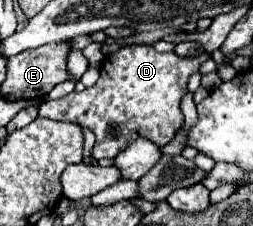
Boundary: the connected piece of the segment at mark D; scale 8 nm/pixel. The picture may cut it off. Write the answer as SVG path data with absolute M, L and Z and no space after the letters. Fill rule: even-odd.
M125 46L103 60L101 76L95 86L83 92L71 92L59 100L45 100L39 106L39 116L69 120L89 128L95 134L95 146L91 150L93 160L115 158L139 136L151 138L157 146L165 146L183 126L179 102L187 92L187 78L199 72L199 66L207 58L209 54L179 58L175 52L159 54L153 46Z

